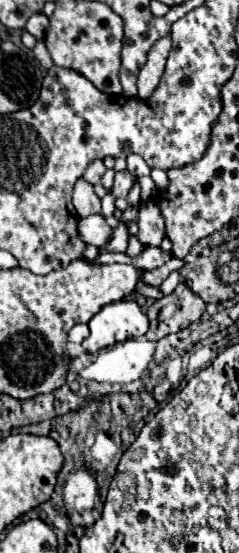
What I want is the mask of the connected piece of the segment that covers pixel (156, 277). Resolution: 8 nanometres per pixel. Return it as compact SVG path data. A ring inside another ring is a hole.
M171 258L171 262L165 262L163 266L145 272L145 274L143 274L143 282L145 282L147 286L161 286L161 282L163 282L171 272L179 270L183 264L185 264L185 262L179 260L179 258Z

